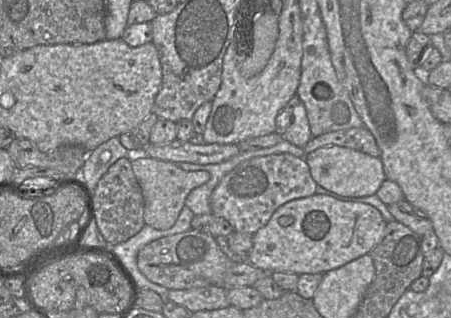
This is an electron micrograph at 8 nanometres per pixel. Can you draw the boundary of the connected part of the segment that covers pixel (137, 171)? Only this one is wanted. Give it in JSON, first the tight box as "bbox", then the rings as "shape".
{"bbox":[126,152,211,230],"shape":[[[128,152],[126,157],[131,160],[132,170],[142,190],[144,223],[158,230],[170,229],[185,206],[188,194],[211,178],[207,171],[185,171],[173,162],[151,158],[145,154]]]}

